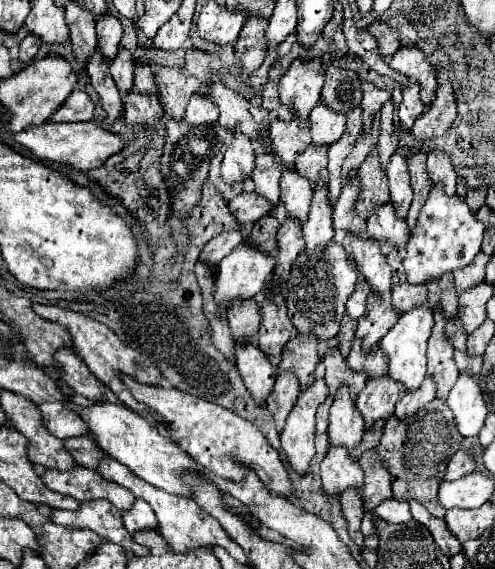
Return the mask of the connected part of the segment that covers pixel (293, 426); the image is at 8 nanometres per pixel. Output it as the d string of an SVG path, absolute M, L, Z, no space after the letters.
M316 380L312 386L302 390L296 406L286 418L286 426L282 430L280 442L290 468L298 476L308 474L310 462L316 456L314 414L316 414L316 408L326 400L326 396L328 396L328 390L324 380Z

